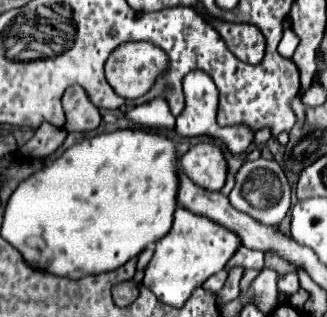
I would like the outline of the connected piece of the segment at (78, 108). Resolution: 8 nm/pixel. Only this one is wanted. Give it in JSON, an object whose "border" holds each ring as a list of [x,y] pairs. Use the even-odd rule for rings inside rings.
{"border":[[[78,85],[64,91],[62,106],[66,111],[64,129],[84,133],[98,127],[98,109],[88,101],[88,95]]]}

